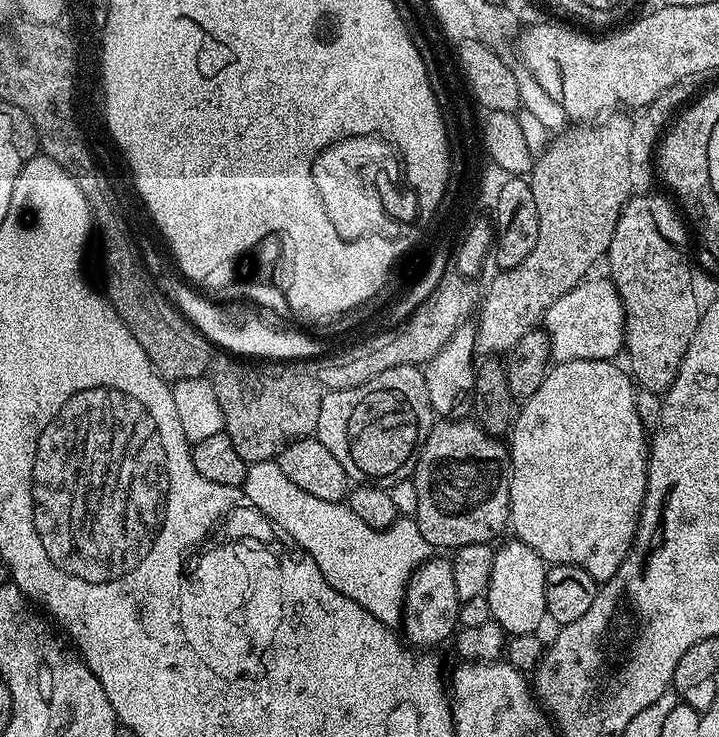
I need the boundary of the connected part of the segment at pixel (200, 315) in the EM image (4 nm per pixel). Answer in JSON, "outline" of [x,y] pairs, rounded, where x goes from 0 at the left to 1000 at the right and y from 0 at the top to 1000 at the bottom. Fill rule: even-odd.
{"outline":[[[250,383],[250,387],[236,396],[238,406],[302,474],[313,472],[317,478],[330,478],[334,482],[330,484],[355,486],[362,491],[369,488],[423,491],[430,487],[428,472],[434,472],[434,467],[428,467],[423,456],[395,456],[395,450],[374,450],[367,441],[362,440],[356,423],[344,417],[342,419],[323,418],[317,423],[317,430],[312,430],[312,423],[303,414],[293,412],[289,407],[277,407],[266,393],[268,395],[260,384]]]}

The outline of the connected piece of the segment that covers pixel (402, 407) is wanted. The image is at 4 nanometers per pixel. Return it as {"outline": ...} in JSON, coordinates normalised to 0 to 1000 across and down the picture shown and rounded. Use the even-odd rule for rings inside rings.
{"outline":[[[566,494],[542,497],[542,502],[531,502],[515,518],[487,529],[452,531],[437,592],[465,616],[491,653],[533,654],[544,659],[577,642],[584,607],[602,574],[590,506],[580,495]]]}

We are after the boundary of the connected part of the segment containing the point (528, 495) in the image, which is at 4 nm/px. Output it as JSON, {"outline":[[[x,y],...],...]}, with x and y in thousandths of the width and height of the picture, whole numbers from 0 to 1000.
{"outline":[[[786,488],[775,493],[758,510],[754,524],[743,529],[734,543],[722,550],[718,560],[718,577],[709,588],[709,617],[712,620],[712,647],[709,649],[709,716],[716,731],[737,741],[757,758],[758,767],[791,765],[815,773],[829,788],[847,787],[865,768],[879,744],[879,731],[885,729],[885,712],[890,710],[890,693],[896,685],[898,654],[901,653],[901,615],[904,597],[898,582],[887,567],[882,517],[861,493],[848,488]]]}

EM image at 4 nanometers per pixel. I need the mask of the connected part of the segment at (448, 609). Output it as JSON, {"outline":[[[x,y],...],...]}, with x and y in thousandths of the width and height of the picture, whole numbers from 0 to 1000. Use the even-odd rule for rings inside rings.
{"outline":[[[606,752],[573,780],[562,813],[562,840],[559,863],[574,881],[601,882],[605,874],[627,864],[636,856],[640,840],[641,813],[637,801],[631,801],[631,773],[627,758]]]}

